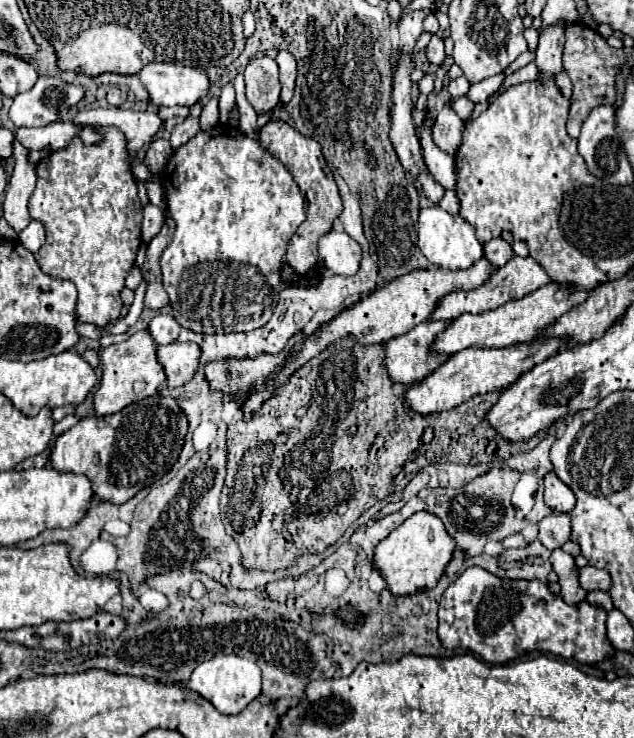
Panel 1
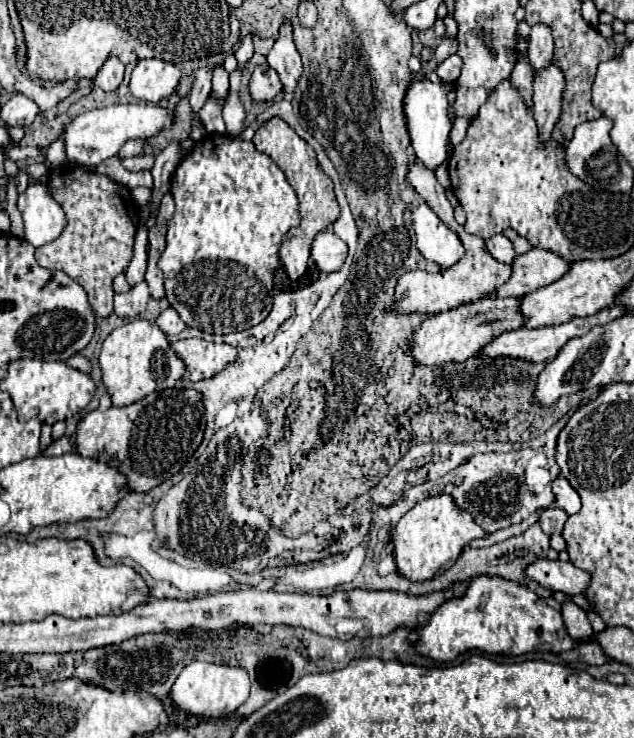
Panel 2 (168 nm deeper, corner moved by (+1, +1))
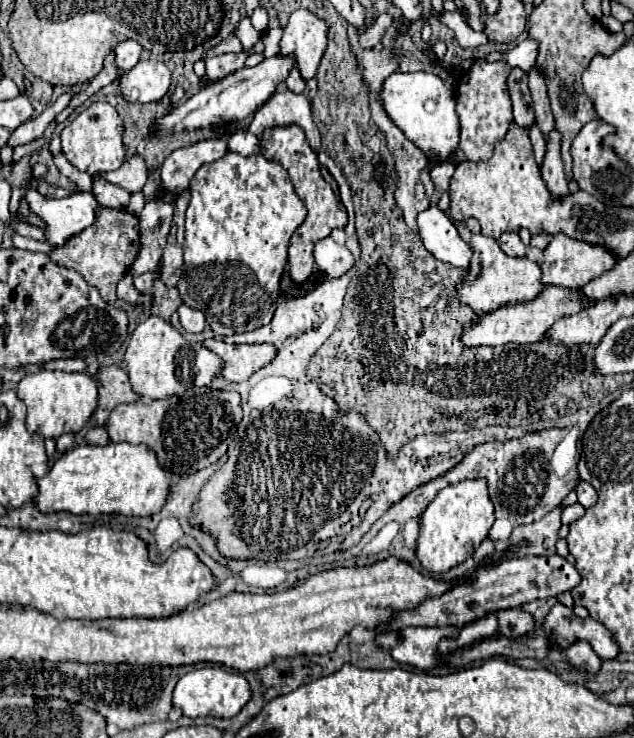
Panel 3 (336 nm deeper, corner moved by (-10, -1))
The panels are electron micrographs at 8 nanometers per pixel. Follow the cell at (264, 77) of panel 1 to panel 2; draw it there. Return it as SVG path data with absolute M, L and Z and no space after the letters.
M262 63L254 69L248 89L254 101L264 103L264 101L272 101L282 91L282 83L278 79L278 73L272 67L268 67L268 63Z

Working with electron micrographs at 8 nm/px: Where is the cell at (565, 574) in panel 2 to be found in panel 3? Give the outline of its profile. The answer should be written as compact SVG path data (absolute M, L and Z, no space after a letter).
M551 555L551 557L517 557L507 559L499 565L493 565L489 569L479 569L475 575L475 581L465 581L455 585L451 591L443 593L441 597L425 599L417 609L401 611L393 621L387 625L377 627L375 631L391 631L391 629L403 629L403 627L447 627L447 625L465 625L471 623L477 617L483 617L489 611L497 609L513 609L523 603L545 599L545 597L557 597L563 591L571 591L581 581L577 569L563 557Z

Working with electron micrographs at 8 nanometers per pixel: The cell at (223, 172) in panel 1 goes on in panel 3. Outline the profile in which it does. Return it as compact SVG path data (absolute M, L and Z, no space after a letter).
M229 151L219 161L213 161L213 163L203 165L195 173L195 177L191 181L191 201L189 201L189 207L187 207L187 213L185 213L185 243L183 243L185 263L183 263L183 277L177 283L177 289L179 289L179 295L181 295L183 303L189 305L189 307L193 307L193 309L203 311L205 313L205 319L207 319L207 325L213 329L215 335L245 333L245 331L253 331L253 329L259 329L259 327L267 325L271 321L275 309L277 309L279 279L281 279L281 273L283 273L285 263L287 263L287 243L289 243L293 231L305 221L305 217L307 217L307 209L301 203L301 199L297 197L297 193L295 193L295 189L293 189L293 185L289 181L287 171L279 163L265 159L261 153L257 153L253 157L243 157L239 153Z

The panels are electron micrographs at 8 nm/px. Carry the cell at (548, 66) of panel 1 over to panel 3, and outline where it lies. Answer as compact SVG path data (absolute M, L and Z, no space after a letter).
M551 131L545 161L541 165L541 173L543 173L543 181L545 181L551 197L555 197L555 199L565 197L569 193L567 179L565 179L565 173L563 173L563 161L561 161L559 147L561 147L559 131Z

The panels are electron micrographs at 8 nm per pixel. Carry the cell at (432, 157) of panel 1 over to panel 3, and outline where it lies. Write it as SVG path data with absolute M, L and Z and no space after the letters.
M395 71L383 81L383 89L379 93L379 101L389 115L389 119L411 139L421 151L431 159L447 159L459 143L459 117L455 111L455 97L445 87L443 79L417 71L417 73L401 73Z

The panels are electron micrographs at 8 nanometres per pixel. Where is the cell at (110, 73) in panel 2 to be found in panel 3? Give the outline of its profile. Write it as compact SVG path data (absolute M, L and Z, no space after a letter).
M131 39L131 41L121 41L121 43L117 43L117 47L115 47L117 67L119 67L119 69L125 69L125 71L133 69L135 63L139 61L141 51L143 51L143 47L141 47L137 41L133 41L133 39Z

